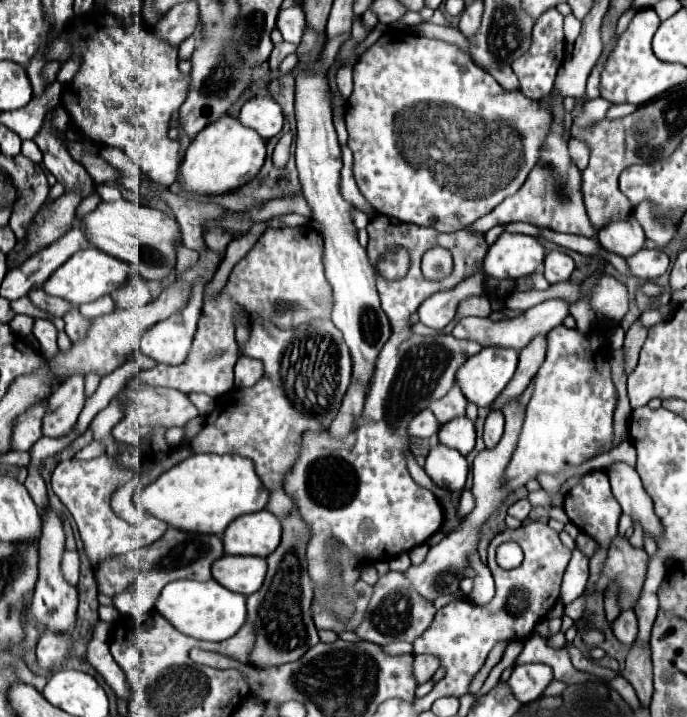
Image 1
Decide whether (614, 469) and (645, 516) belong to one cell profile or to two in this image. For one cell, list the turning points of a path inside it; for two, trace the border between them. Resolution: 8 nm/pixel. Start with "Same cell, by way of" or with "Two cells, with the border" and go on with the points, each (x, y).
Same cell, by way of (636, 495)

